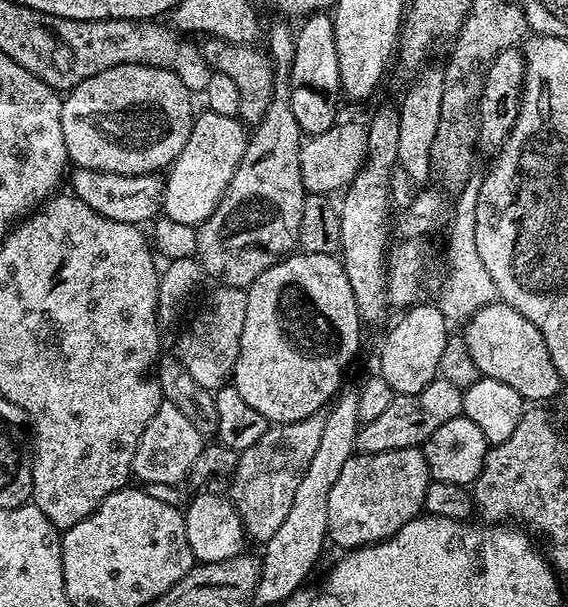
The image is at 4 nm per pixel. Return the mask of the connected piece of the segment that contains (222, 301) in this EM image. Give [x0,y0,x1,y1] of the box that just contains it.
[175,285,247,389]

